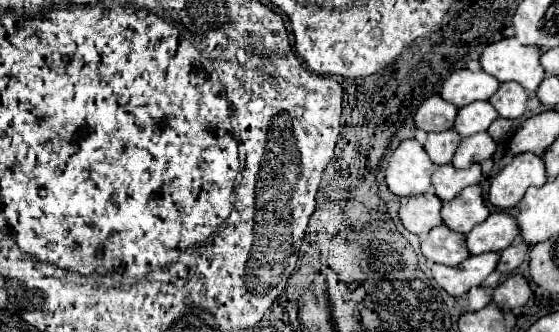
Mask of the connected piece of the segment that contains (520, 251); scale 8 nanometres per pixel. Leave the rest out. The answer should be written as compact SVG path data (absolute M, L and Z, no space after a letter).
M521 240L513 242L509 248L505 248L505 250L501 252L501 260L499 260L499 264L497 264L497 270L503 272L503 274L511 274L513 270L517 270L517 268L521 266L521 262L525 260L527 250L529 250L529 248L527 248L525 242L521 242Z

